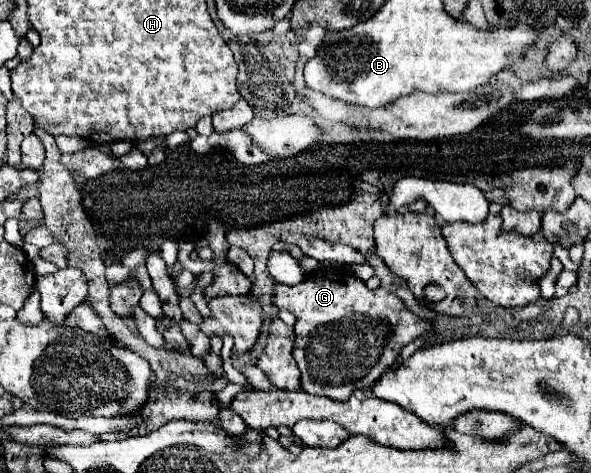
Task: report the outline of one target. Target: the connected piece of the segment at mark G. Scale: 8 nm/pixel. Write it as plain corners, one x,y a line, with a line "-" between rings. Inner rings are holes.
318,270
296,286
276,286
274,304
296,316
294,360
302,372
302,390
318,396
330,396
332,400
348,400
348,396
356,390
370,390
370,384
374,384
374,380
378,380
378,376
396,362
406,344
434,328
434,322
408,310
396,294
384,290
382,286
368,290
366,284
348,270

